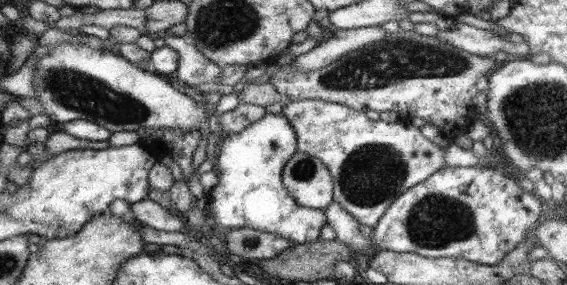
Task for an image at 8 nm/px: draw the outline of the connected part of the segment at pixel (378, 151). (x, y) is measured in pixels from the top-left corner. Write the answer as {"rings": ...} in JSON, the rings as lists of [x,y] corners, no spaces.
{"rings":[[[304,99],[287,101],[282,114],[291,121],[298,135],[298,149],[305,154],[314,155],[323,160],[334,176],[334,201],[338,202],[356,221],[373,228],[383,217],[390,205],[419,183],[426,181],[432,174],[446,165],[446,147],[429,141],[408,122],[402,125],[398,121],[372,121],[366,112],[348,107],[347,104],[332,103],[322,99]]]}

